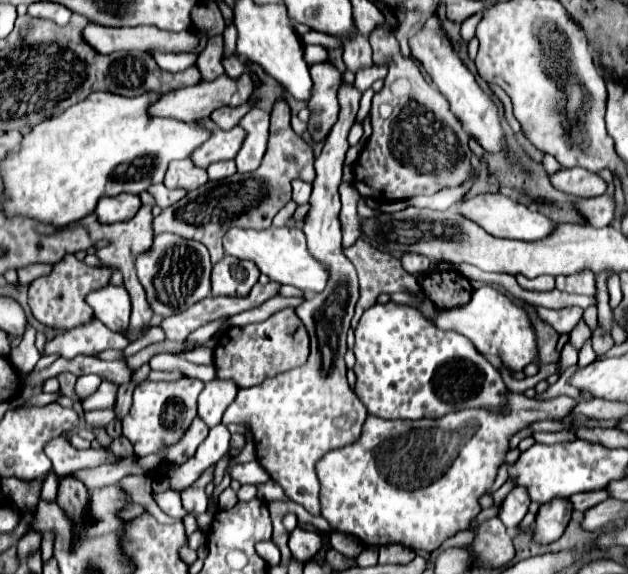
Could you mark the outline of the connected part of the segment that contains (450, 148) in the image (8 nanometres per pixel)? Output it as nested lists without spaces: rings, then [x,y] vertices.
[[[381,25],[379,29],[375,29],[369,35],[369,41],[373,47],[373,61],[387,63],[389,73],[385,77],[383,89],[373,97],[373,135],[369,137],[365,149],[353,165],[353,187],[361,193],[361,197],[373,201],[401,201],[413,195],[433,195],[445,187],[459,187],[469,177],[473,151],[469,147],[469,135],[461,127],[459,119],[451,113],[447,99],[437,89],[431,89],[431,85],[417,69],[413,57],[401,57],[397,39],[393,37],[389,25]]]

